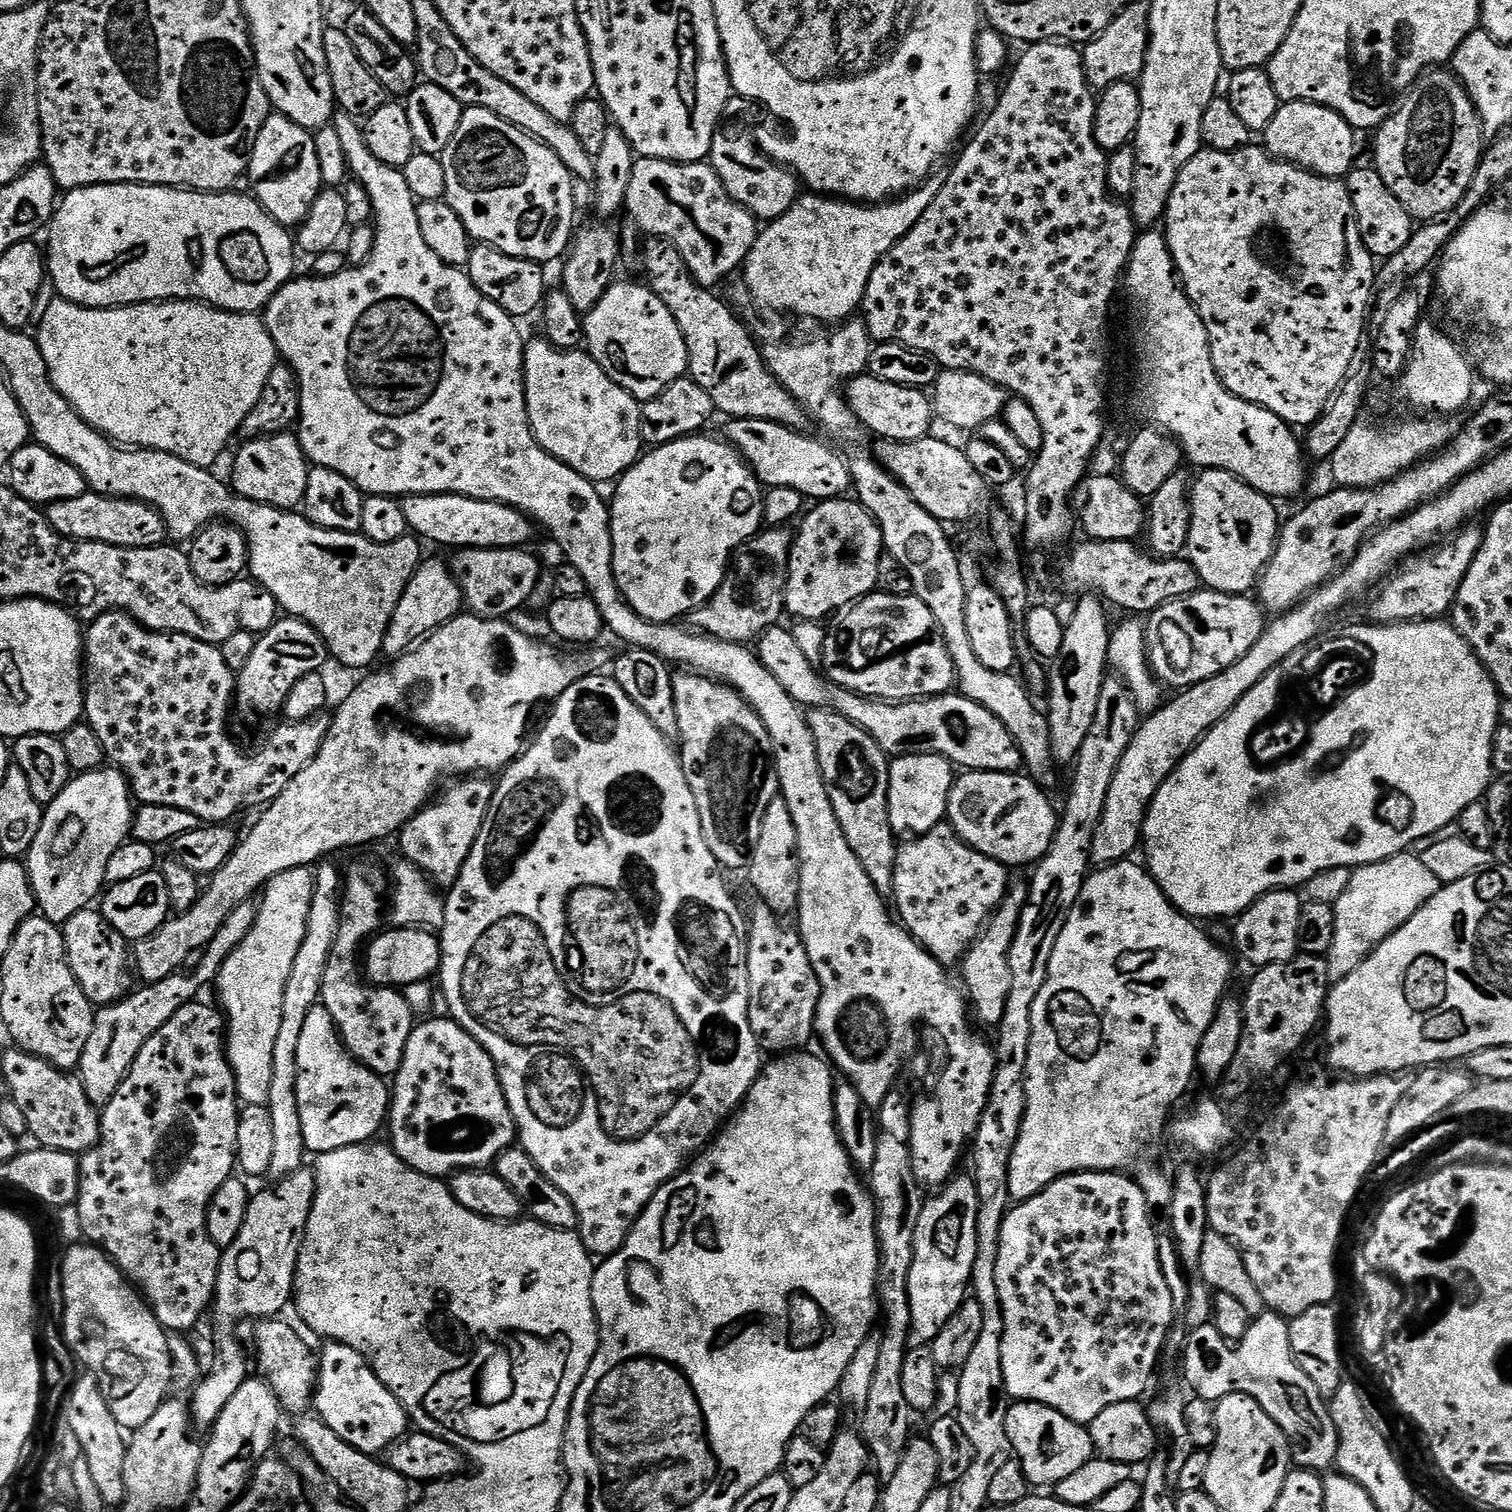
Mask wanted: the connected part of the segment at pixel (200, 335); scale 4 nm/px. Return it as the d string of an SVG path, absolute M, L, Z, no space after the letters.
M53 298L50 306L46 306L46 315L38 325L37 332L40 333L35 333L34 339L40 346L40 353L48 371L48 381L64 395L74 411L88 425L117 445L152 448L156 452L177 456L194 466L206 469L213 467L212 463L227 450L232 435L235 437L239 433L246 414L250 414L250 410L262 396L266 378L270 378L278 363L274 338L270 338L268 328L259 315L251 312L224 312L198 300L166 300L155 304L129 304L122 308L82 308L79 304L71 304L69 300Z

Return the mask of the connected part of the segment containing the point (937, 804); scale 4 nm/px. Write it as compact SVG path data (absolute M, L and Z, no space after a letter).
M909 752L895 757L888 765L888 825L897 834L915 838L945 823L948 799L954 783L954 765L933 752Z

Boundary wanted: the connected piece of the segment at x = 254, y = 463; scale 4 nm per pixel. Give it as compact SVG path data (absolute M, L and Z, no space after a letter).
M291 431L280 432L276 436L262 436L241 445L240 453L232 464L232 491L242 498L250 498L255 504L285 510L303 505L310 465L304 457L299 439Z

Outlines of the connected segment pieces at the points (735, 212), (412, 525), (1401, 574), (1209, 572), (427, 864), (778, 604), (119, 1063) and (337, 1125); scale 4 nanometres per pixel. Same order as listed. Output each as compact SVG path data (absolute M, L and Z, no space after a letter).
M649 156L639 157L634 166L634 174L630 174L630 188L626 190L626 202L623 211L628 212L632 224L640 232L648 232L649 237L667 240L684 256L690 274L697 282L709 290L715 289L732 271L743 265L750 254L758 235L758 221L751 216L730 194L726 194L726 186L712 169L711 163L675 164L672 160L659 160Z
M439 492L433 496L418 494L400 500L402 514L406 514L409 529L421 541L441 544L444 548L524 548L532 536L534 521L525 512L497 500L479 500L459 496L453 492Z
M1465 526L1448 541L1401 561L1381 583L1376 597L1368 606L1373 623L1408 623L1409 620L1439 619L1455 604L1457 590L1482 546L1483 527Z
M1206 468L1199 475L1190 484L1192 509L1186 558L1194 566L1205 589L1225 592L1231 596L1251 593L1257 587L1260 575L1272 557L1272 551L1276 549L1278 520L1276 524L1276 508L1272 505L1275 503L1234 474L1223 472L1221 468Z
M480 774L453 779L447 785L449 788L444 793L439 793L440 801L438 796L435 802L429 803L417 813L398 833L400 848L404 851L403 859L407 863L415 864L421 872L430 877L433 885L441 889L451 889L456 883L462 866L478 838L494 791L493 781L488 780L491 779Z
M780 528L761 530L736 549L718 590L704 607L694 613L695 627L705 636L747 645L759 640L768 628L775 628L781 623L780 615L783 617L786 612L784 591L788 577L788 555L792 549L792 536L783 536L782 533Z
M252 902L238 905L222 922L218 934L214 934L208 947L203 949L202 955L199 957L200 965L193 972L181 970L173 976L162 978L162 982L144 984L140 986L140 989L137 987L135 990L129 991L124 999L116 1001L115 1004L101 1007L96 1012L94 1030L90 1030L86 1050L82 1050L78 1075L86 1092L86 1098L97 1110L103 1110L110 1102L110 1098L114 1098L114 1094L118 1094L118 1086L122 1086L126 1074L138 1058L144 1043L154 1034L158 1034L158 1030L162 1030L164 1023L170 1018L174 1018L174 1014L178 1010L182 1010L182 1006L193 1003L199 997L196 995L207 984L209 987L219 976L220 967L228 955L244 941L246 934L252 929L256 921L256 910L257 905Z
M318 1003L306 1014L306 1022L302 1025L302 1035L298 1037L298 1078L296 1079L298 1094L298 1118L302 1118L302 1138L304 1147L309 1153L337 1152L351 1144L363 1144L371 1141L380 1127L385 1127L386 1117L390 1112L390 1088L385 1077L372 1072L365 1064L359 1064L348 1053L348 1048L340 1039L334 1018L330 1018L330 1010Z

